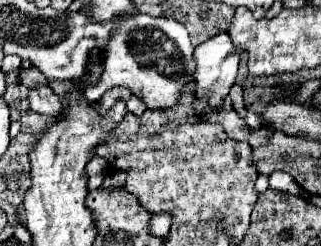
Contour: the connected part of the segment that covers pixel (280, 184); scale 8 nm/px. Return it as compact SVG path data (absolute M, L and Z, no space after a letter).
M274 171L268 175L268 181L270 181L270 187L278 189L278 191L288 191L292 195L298 195L300 193L300 187L298 183L292 179L292 175L284 173L284 171Z

